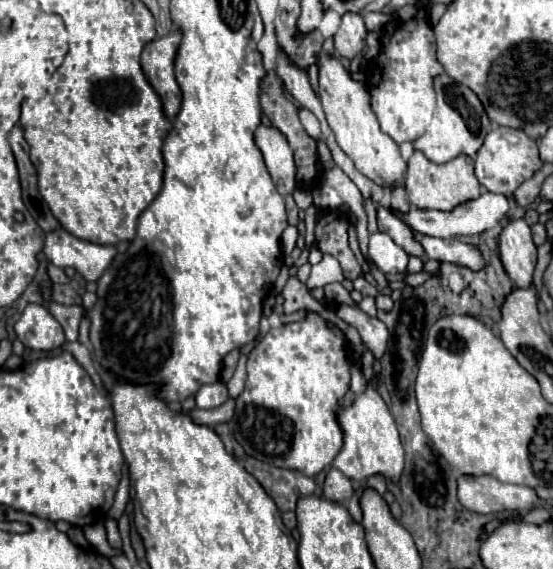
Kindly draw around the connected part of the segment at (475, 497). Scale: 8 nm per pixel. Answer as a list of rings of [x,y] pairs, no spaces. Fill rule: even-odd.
[[[461,476],[457,480],[459,502],[473,512],[489,514],[503,510],[529,510],[537,504],[537,494],[529,486],[503,484],[493,476]]]

